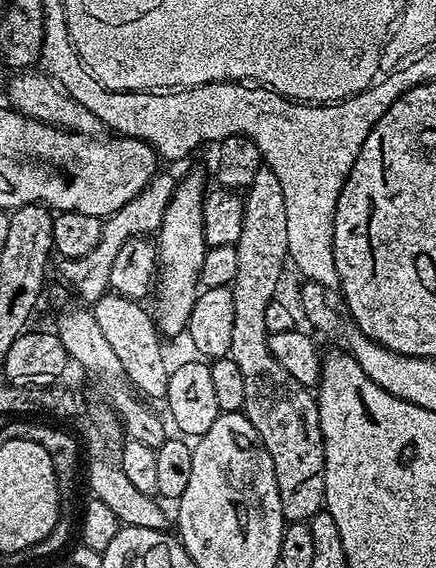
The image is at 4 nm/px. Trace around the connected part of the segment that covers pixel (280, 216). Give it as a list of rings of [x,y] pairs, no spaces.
[[[263,165],[259,168],[256,177],[247,189],[244,197],[244,211],[243,222],[241,230],[241,238],[238,239],[236,248],[238,250],[237,256],[237,278],[232,284],[234,290],[234,322],[233,322],[233,335],[231,343],[231,351],[229,353],[231,360],[233,360],[238,367],[240,367],[241,378],[244,379],[245,385],[245,402],[243,403],[243,413],[249,418],[253,424],[253,428],[257,430],[259,437],[262,439],[262,444],[266,448],[266,452],[269,453],[274,464],[274,476],[277,478],[278,494],[282,504],[282,512],[284,519],[288,523],[300,523],[308,521],[320,511],[323,506],[323,494],[324,494],[324,444],[321,438],[320,430],[320,414],[319,405],[314,393],[304,387],[303,384],[297,382],[295,378],[275,358],[273,358],[272,352],[268,346],[268,335],[265,330],[265,309],[269,306],[269,302],[276,299],[278,295],[277,288],[281,282],[283,276],[283,268],[287,266],[288,259],[288,238],[286,237],[286,211],[285,211],[285,198],[281,187],[281,182],[277,178],[277,174],[273,173],[273,170],[269,170],[267,165]]]

